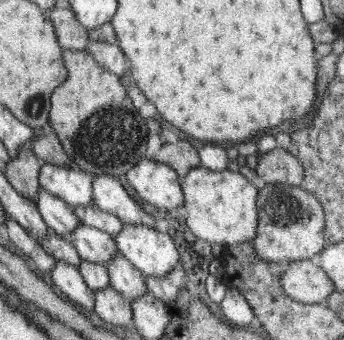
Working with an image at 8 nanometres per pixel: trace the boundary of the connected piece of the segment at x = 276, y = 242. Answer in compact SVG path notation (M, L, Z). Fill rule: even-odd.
M260 185L256 202L258 226L252 246L259 258L278 263L307 260L326 246L323 206L303 186Z

